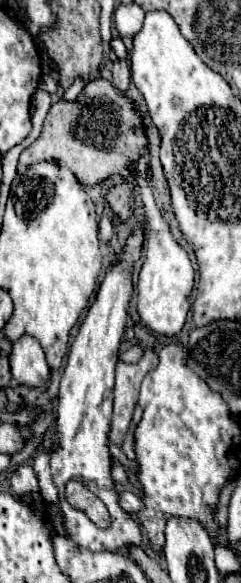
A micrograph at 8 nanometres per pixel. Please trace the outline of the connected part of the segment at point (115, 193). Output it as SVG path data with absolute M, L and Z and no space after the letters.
M94 79L84 85L84 101L80 95L72 103L58 101L50 107L40 137L20 153L20 165L28 167L40 161L52 161L68 167L84 185L102 183L116 173L122 175L124 181L108 191L106 201L120 221L128 221L132 217L134 191L138 187L136 169L128 167L138 163L138 159L146 153L146 145L146 123L138 115L136 103L120 93L110 81Z

